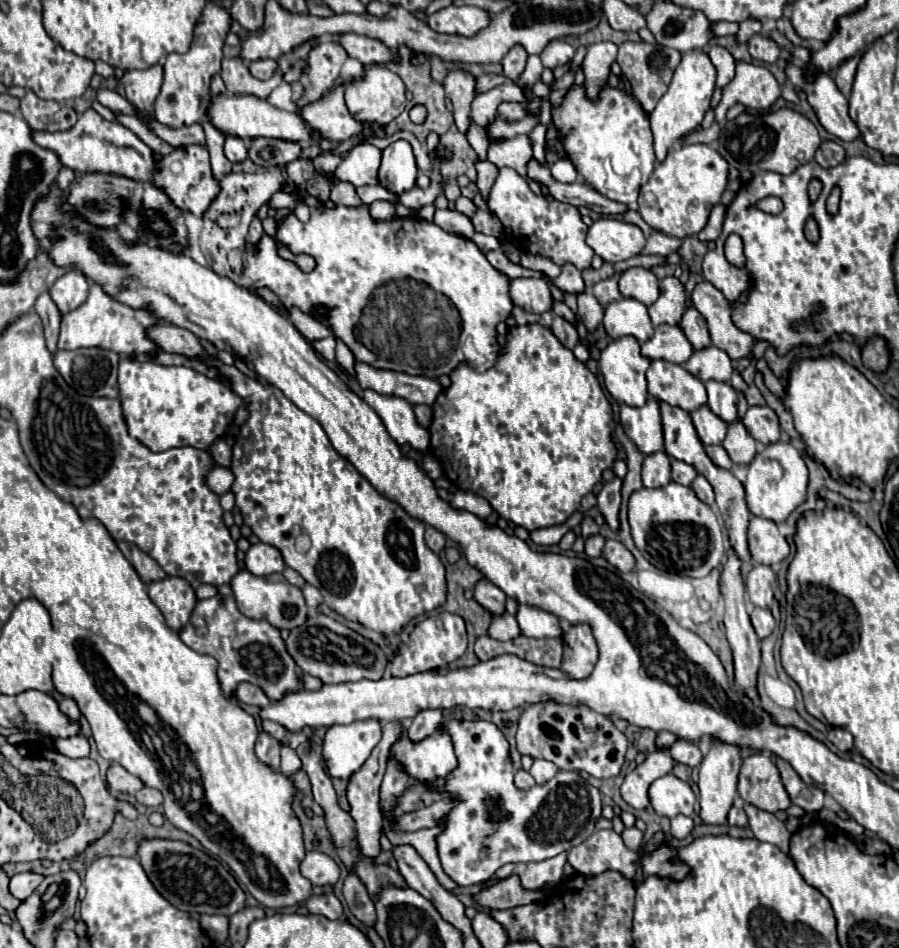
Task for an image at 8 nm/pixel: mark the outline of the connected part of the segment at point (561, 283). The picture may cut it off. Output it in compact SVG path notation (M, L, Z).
M566 263L566 265L562 267L562 273L560 273L556 279L552 279L552 283L554 283L560 291L572 293L572 295L580 295L580 293L586 289L580 271L574 269L574 265L570 265L570 263Z

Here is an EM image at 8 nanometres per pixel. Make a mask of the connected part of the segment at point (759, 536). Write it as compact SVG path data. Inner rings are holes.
M752 517L748 525L748 549L754 563L772 565L788 557L790 547L778 533L778 527L770 519Z

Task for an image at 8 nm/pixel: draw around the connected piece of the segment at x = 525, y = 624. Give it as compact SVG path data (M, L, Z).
M520 605L516 619L522 629L522 635L526 637L542 639L542 637L562 637L564 635L558 617L542 609L534 609L532 605Z

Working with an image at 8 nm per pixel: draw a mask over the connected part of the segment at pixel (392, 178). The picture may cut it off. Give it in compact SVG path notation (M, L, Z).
M404 139L390 143L382 151L382 163L378 169L378 181L388 191L402 195L416 185L418 165L412 153L412 145Z

